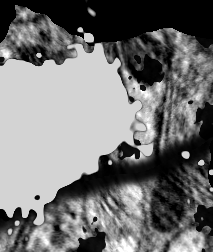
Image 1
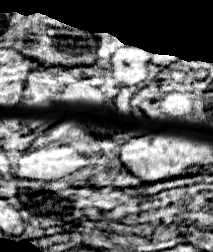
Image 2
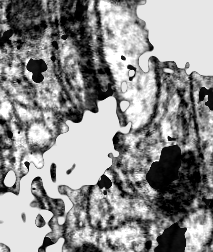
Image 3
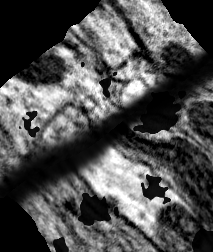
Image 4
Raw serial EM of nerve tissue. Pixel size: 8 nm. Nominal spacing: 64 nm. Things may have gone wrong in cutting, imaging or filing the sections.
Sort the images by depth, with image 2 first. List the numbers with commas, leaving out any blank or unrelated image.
2, 1, 3, 4

